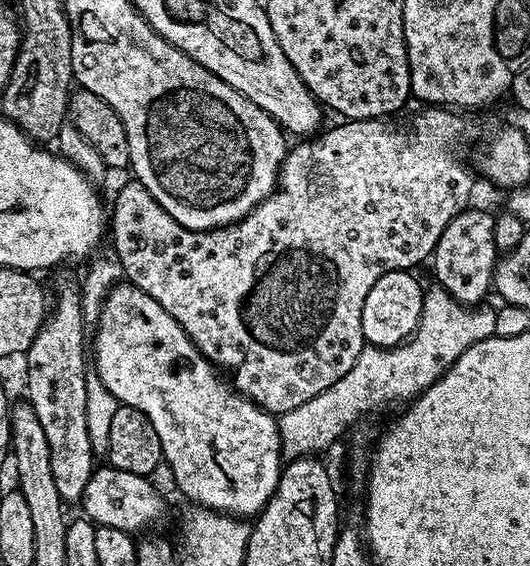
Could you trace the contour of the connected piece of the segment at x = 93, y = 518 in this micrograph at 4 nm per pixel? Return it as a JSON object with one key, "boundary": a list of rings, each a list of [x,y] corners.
{"boundary":[[[107,464],[101,466],[101,470],[100,467],[93,469],[84,489],[82,514],[89,522],[106,528],[122,528],[128,534],[135,535],[136,530],[147,531],[151,527],[148,526],[151,522],[156,522],[163,516],[164,498],[152,487],[151,477],[134,472],[122,472]]]}

